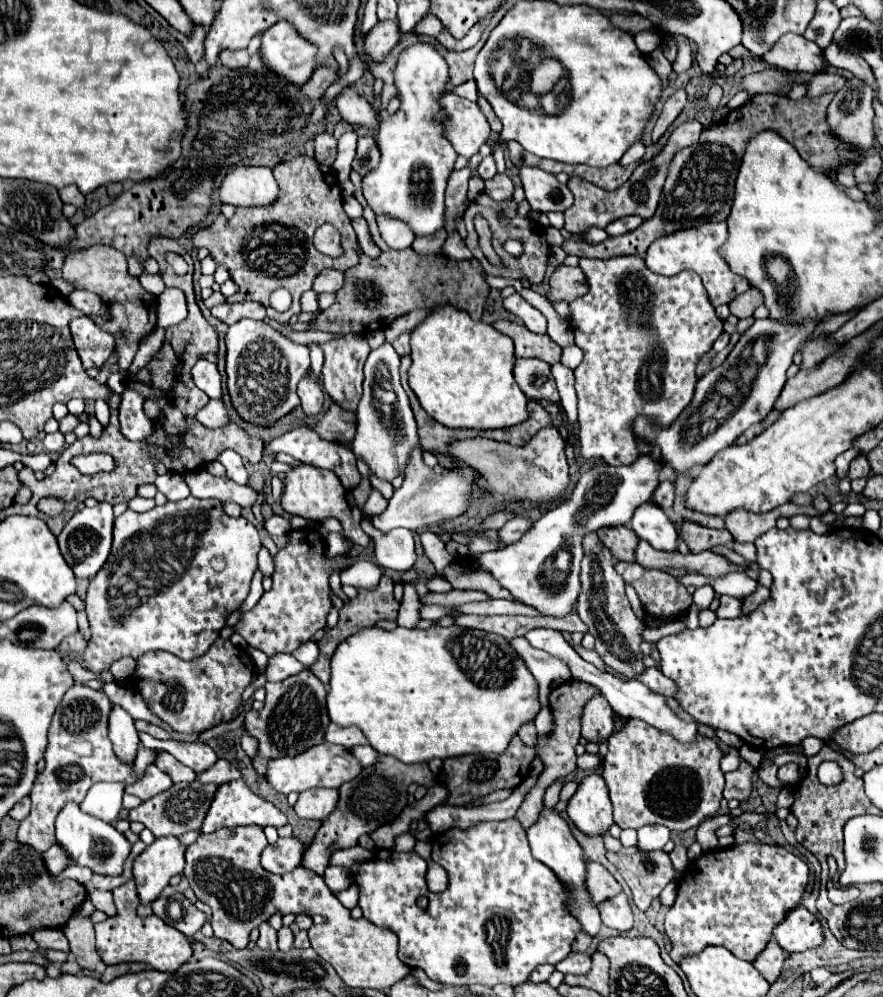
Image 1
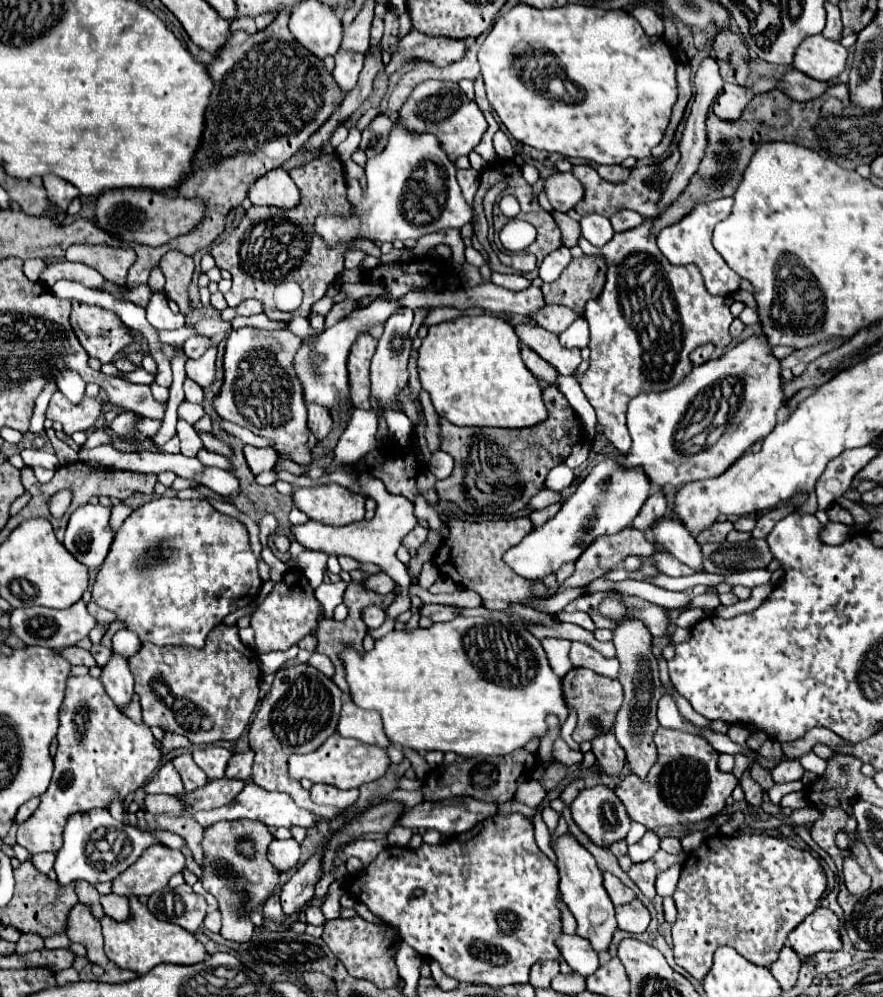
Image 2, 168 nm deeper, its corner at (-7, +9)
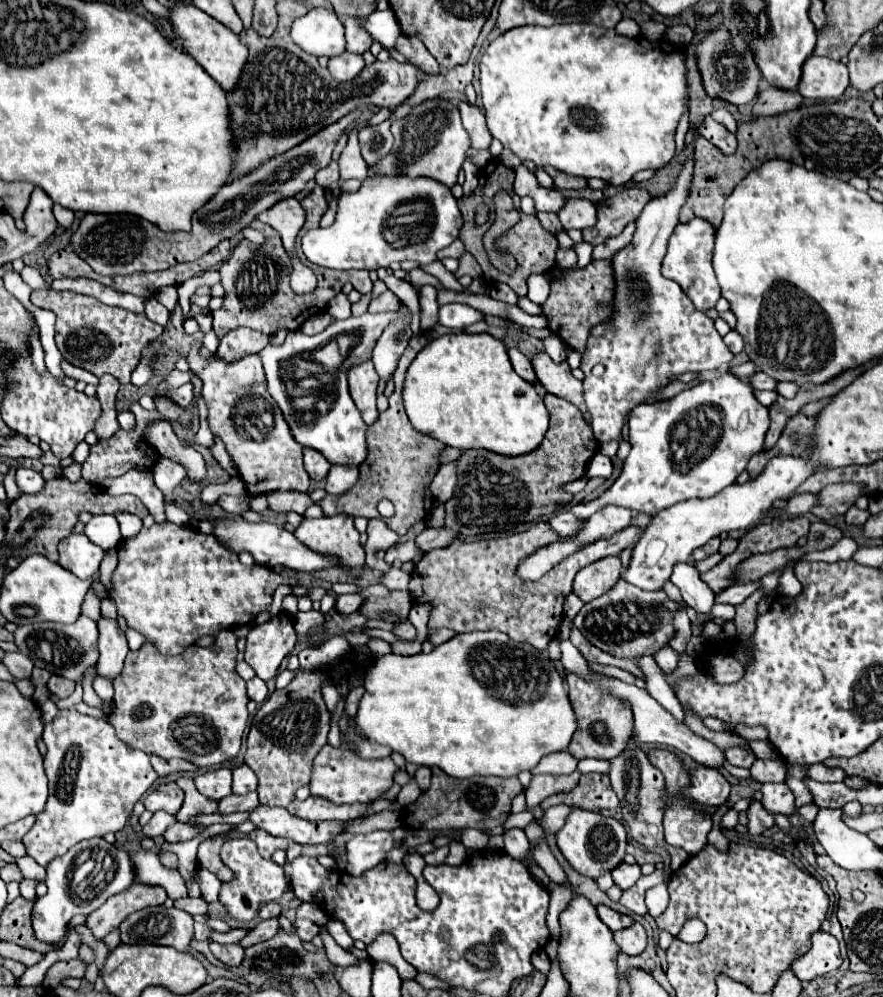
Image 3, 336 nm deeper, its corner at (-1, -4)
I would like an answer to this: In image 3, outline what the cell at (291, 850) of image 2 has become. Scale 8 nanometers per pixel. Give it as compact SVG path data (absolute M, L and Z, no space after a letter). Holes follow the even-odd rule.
M229 839L221 847L221 859L227 867L233 869L235 877L221 887L219 901L225 905L227 913L241 921L251 921L253 915L261 909L261 905L269 901L277 901L287 889L285 867L277 865L273 859L263 859L257 853L257 847L249 839Z

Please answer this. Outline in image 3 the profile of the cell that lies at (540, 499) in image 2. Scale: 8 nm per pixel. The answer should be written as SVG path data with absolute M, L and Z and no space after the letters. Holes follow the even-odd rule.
M731 371L689 387L673 399L641 403L629 413L631 453L619 479L599 499L569 503L565 509L575 517L589 517L605 505L621 505L655 515L685 499L713 497L739 477L751 455L763 449L767 429L767 407L755 399L753 385Z

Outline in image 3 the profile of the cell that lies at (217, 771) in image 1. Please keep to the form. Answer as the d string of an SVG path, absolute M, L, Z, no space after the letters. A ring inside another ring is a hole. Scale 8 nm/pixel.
M247 765L233 769L233 793L243 795L243 793L249 793L255 789L257 789L257 777Z

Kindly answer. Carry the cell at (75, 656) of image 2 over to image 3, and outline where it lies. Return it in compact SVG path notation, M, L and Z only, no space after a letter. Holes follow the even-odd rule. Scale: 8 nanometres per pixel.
M51 675L47 687L49 687L49 691L51 691L53 695L57 695L59 699L65 699L65 697L69 697L69 695L75 691L75 681L65 679L65 677L61 677L61 675Z

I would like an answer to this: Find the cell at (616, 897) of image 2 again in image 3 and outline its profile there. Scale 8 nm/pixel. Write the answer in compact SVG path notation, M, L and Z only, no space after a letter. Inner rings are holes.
M597 905L597 913L599 913L601 921L605 921L605 923L609 925L609 929L611 929L611 931L625 929L625 927L629 927L629 925L633 923L633 917L623 915L623 913L619 913L619 911L615 911L615 909L611 909L611 907L607 907L607 905Z

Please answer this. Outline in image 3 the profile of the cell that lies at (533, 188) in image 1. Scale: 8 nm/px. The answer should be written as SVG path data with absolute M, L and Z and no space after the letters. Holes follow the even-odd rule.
M567 199L559 211L559 219L565 229L593 227L593 223L597 221L595 205L587 199Z

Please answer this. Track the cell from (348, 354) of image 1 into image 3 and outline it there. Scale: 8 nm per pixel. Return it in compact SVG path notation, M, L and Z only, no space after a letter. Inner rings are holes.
M365 361L361 365L355 365L349 369L349 393L357 405L357 409L361 411L361 417L367 425L371 425L377 419L377 407L375 407L375 399L377 399L377 373L373 371L373 363Z

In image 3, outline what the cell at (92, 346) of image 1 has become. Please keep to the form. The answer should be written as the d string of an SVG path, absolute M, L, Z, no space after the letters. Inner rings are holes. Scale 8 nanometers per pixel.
M33 291L31 301L37 307L51 309L57 315L55 341L71 365L83 367L97 377L109 373L121 383L129 383L131 371L137 367L143 347L163 333L163 327L149 321L143 313L139 315L121 307L109 307L95 297L73 291Z

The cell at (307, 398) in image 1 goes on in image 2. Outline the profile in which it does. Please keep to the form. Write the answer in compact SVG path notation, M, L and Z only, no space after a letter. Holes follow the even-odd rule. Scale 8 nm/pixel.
M309 404L307 426L313 432L313 436L321 442L331 432L331 414L327 410L323 410L321 406L317 406L317 404Z

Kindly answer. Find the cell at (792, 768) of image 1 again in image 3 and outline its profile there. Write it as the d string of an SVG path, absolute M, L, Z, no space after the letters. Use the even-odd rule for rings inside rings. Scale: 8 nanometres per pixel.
M765 783L761 793L761 803L769 813L783 813L787 817L795 813L795 797L787 783Z

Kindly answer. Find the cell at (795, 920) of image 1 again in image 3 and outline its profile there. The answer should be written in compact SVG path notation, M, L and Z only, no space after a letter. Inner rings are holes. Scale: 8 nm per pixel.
M817 931L811 935L811 947L807 953L793 959L793 973L801 981L811 981L819 975L825 975L841 965L839 943L827 931Z

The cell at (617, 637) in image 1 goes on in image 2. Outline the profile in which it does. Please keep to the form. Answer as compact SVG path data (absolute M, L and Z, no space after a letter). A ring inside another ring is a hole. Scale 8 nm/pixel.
M605 598L601 602L599 610L603 612L603 616L611 618L617 624L617 628L613 630L613 644L617 648L617 658L621 662L621 684L625 690L625 700L623 700L621 710L617 712L613 732L615 732L619 746L625 750L629 772L635 774L637 778L643 778L649 774L649 770L657 758L653 734L659 728L657 702L665 694L661 688L661 680L659 680L657 660L651 654L651 634L643 626L643 622L625 614L625 608L619 598Z

